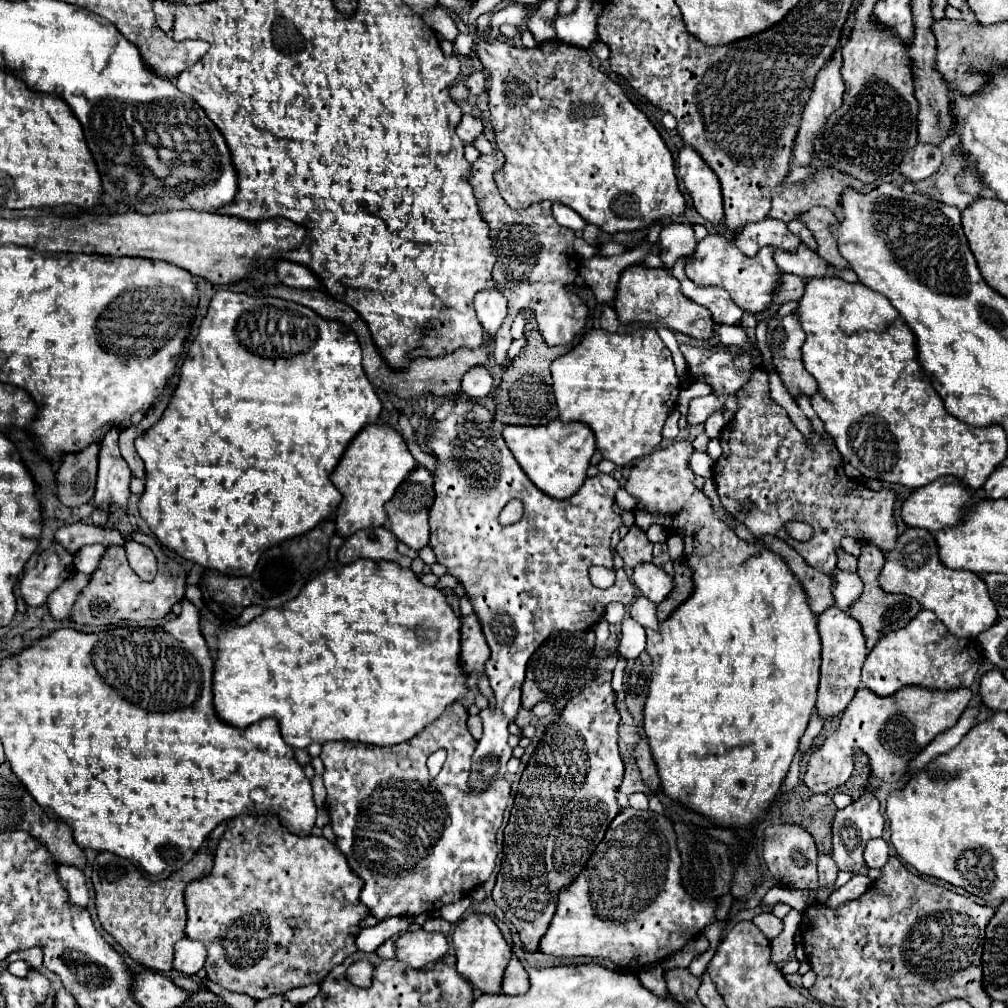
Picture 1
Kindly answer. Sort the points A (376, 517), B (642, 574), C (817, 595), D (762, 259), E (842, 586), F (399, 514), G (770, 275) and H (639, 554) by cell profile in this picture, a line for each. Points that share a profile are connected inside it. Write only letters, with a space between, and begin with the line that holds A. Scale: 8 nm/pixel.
A
B
C
D G
E
F
H

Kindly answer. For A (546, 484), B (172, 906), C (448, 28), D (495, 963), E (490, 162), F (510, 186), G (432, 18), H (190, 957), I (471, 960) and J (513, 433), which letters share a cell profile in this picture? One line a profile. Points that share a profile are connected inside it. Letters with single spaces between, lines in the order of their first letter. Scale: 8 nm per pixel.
A J
B
C G
D I
E
F
H

